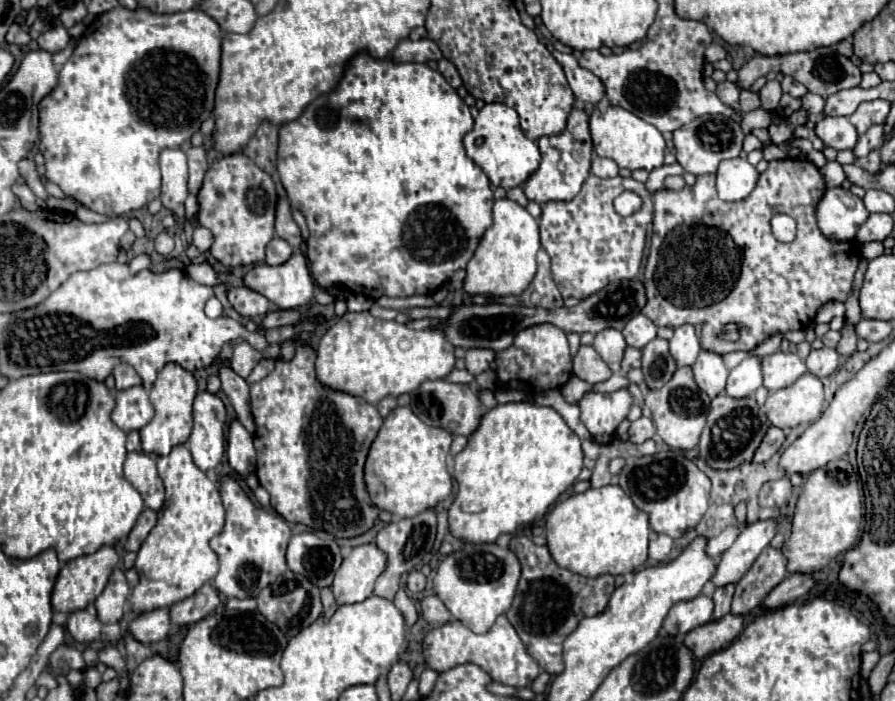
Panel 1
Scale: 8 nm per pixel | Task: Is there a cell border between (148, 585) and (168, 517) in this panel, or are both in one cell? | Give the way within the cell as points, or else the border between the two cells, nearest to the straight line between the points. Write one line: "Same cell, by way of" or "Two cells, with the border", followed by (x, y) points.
Same cell, by way of (145, 582), (154, 544)

